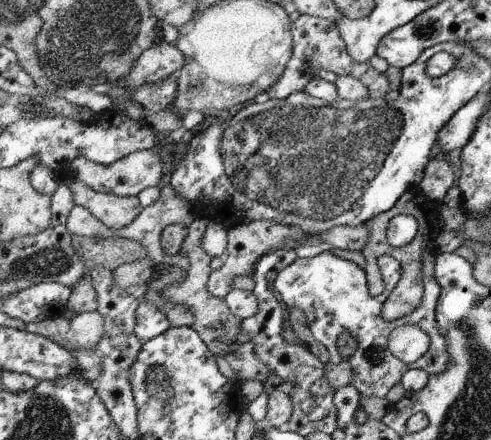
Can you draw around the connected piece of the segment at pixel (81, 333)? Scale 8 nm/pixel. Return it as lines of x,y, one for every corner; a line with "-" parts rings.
98,310
80,313
71,319
63,319
60,315
46,316
40,324
26,324
26,330
40,336
52,336
56,344
64,346
73,355
78,350
97,352
105,331
104,319

